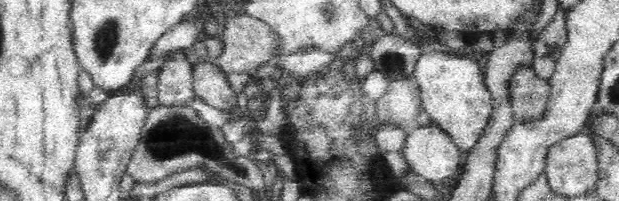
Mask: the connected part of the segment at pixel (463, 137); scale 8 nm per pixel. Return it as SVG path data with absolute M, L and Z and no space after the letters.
M424 49L413 64L412 77L419 87L422 107L457 142L461 150L475 146L491 116L492 96L485 82L481 66L458 51Z

